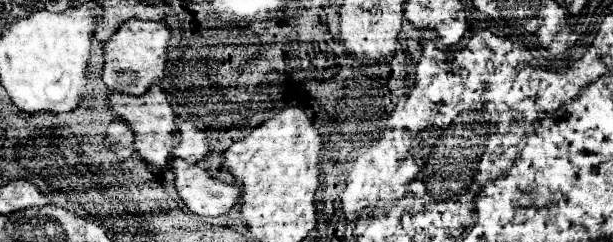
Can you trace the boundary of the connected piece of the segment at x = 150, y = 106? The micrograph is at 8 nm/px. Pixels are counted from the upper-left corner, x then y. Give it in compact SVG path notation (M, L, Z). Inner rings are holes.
M158 85L150 87L150 91L146 91L146 95L142 95L142 97L134 97L134 95L114 91L114 93L110 93L110 105L112 105L116 117L130 123L130 127L132 127L132 131L136 135L134 145L136 145L138 155L146 163L150 163L150 165L154 165L158 169L170 167L168 155L180 143L182 133L176 129L176 113L174 113L172 105L168 103L166 93Z

